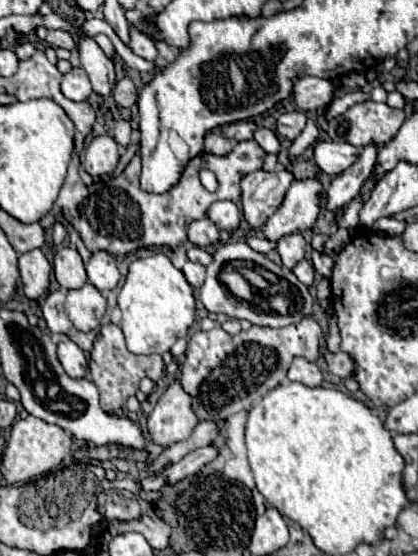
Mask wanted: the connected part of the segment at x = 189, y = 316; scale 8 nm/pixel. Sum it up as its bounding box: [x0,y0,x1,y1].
[118,254,196,354]

